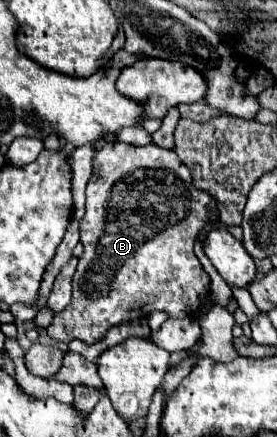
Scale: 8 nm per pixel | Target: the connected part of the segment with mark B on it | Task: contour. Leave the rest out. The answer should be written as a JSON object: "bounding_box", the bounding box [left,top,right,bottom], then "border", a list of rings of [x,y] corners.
{"bounding_box":[46,141,218,345],"border":[[[120,141],[104,143],[92,159],[92,177],[86,187],[86,213],[80,221],[84,253],[76,269],[72,303],[54,315],[46,329],[48,335],[62,343],[80,339],[94,345],[106,337],[110,327],[146,317],[146,309],[150,309],[150,313],[164,311],[178,319],[200,313],[202,299],[210,293],[210,277],[194,253],[194,241],[212,219],[218,219],[214,197],[194,187],[190,169],[178,161],[174,151],[158,145],[136,147]]]}

